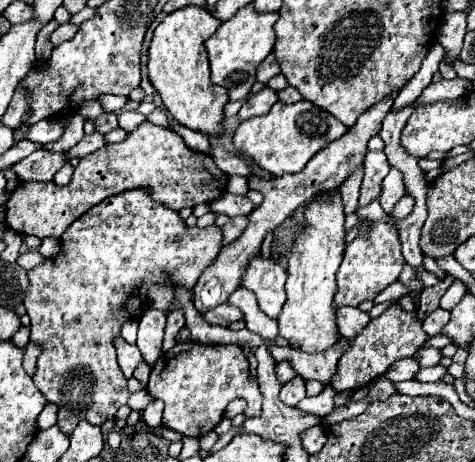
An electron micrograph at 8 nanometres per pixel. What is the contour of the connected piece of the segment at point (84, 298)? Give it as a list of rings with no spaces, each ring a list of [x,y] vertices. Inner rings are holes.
[[[133,189],[113,195],[83,213],[63,233],[61,253],[55,259],[45,259],[45,263],[27,273],[29,289],[23,295],[23,305],[31,319],[31,339],[43,347],[33,383],[51,403],[61,407],[57,425],[63,433],[69,435],[83,419],[93,425],[103,425],[127,403],[131,393],[117,365],[113,339],[125,321],[139,317],[145,311],[143,307],[149,307],[147,291],[151,285],[167,283],[193,289],[201,271],[205,271],[221,251],[221,233],[217,233],[217,229],[215,225],[205,229],[187,227],[177,211],[155,205],[149,191]]]

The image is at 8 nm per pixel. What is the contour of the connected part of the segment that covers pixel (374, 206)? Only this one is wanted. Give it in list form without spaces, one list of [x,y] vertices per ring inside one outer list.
[[[376,199],[375,201],[371,202],[369,205],[358,209],[357,210],[357,217],[365,218],[367,221],[380,221],[383,219],[383,221],[393,221],[388,214],[386,214],[380,203],[379,200]]]

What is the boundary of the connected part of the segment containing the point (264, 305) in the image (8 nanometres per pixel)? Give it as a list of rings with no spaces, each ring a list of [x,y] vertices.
[[[255,255],[245,267],[239,287],[253,291],[259,309],[277,319],[281,305],[285,305],[285,277],[287,273],[279,263]]]

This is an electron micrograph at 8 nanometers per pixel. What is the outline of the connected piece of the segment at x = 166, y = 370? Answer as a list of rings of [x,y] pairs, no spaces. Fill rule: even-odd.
[[[195,341],[179,343],[171,351],[163,353],[153,365],[147,391],[153,399],[161,399],[165,403],[163,425],[185,437],[203,437],[213,431],[223,419],[225,407],[235,399],[246,401],[247,417],[262,411],[263,396],[257,379],[251,377],[249,361],[239,345],[201,345]]]

